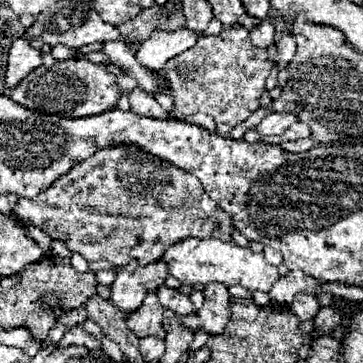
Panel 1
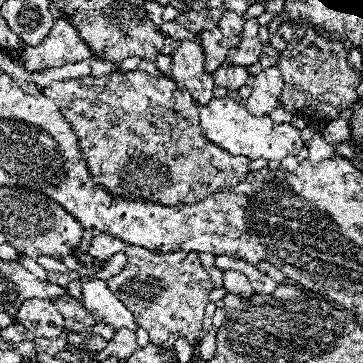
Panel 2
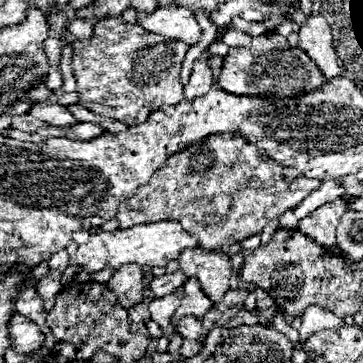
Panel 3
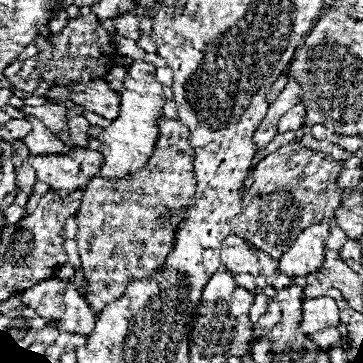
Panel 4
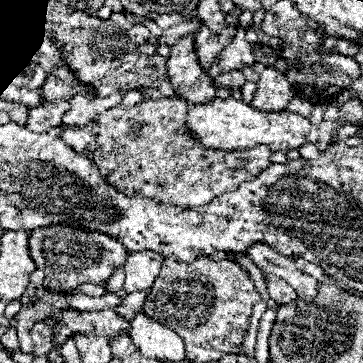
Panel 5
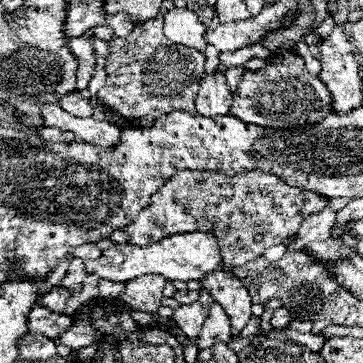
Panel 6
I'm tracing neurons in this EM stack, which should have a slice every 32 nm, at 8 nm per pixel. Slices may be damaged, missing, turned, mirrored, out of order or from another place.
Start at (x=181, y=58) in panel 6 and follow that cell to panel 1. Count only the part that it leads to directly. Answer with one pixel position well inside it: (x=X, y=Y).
(x=222, y=75)

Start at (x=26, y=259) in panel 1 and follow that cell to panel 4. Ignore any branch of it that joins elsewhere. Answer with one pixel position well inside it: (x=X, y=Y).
(x=45, y=297)

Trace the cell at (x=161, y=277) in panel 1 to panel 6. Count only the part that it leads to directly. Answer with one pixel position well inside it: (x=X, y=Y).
(x=225, y=289)

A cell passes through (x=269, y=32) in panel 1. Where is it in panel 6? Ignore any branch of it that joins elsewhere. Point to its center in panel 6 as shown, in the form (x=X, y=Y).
(x=123, y=25)

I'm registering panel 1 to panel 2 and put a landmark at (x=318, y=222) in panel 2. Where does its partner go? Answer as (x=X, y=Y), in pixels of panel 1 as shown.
(x=326, y=212)

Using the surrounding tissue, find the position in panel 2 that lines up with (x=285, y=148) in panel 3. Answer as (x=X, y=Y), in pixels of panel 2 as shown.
(x=63, y=143)

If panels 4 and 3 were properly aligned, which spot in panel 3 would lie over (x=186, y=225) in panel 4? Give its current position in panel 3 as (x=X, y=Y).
(x=197, y=138)

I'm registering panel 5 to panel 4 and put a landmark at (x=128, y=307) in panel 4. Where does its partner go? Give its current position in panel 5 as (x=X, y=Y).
(x=66, y=159)

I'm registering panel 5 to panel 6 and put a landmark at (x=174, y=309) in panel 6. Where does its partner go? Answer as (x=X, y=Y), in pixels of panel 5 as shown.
(x=250, y=69)

